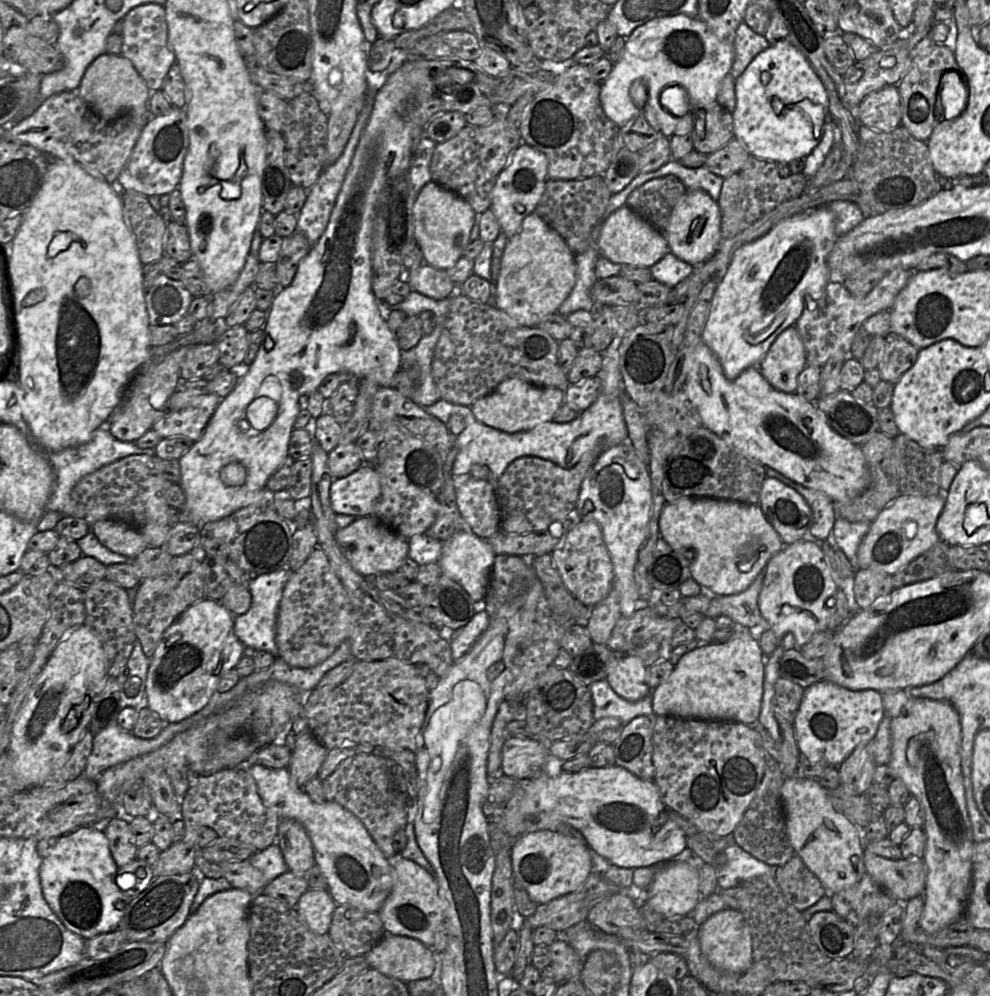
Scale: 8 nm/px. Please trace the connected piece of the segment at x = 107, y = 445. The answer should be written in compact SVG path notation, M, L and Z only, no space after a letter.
M104 425L93 431L87 443L48 453L47 457L54 471L54 487L46 504L46 512L59 512L63 515L63 508L68 504L72 489L85 475L130 455L154 456L155 449L140 448L135 442L120 441Z

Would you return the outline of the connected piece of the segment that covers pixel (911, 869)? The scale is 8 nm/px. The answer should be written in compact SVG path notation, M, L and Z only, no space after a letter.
M856 826L860 842L864 848L864 863L867 873L891 897L908 901L923 896L927 867L923 858L892 860L881 857L867 849L864 830Z

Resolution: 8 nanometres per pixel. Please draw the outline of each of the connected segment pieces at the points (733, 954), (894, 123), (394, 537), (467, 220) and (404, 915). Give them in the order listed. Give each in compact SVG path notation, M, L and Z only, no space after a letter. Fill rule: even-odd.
M727 907L711 915L699 926L698 938L703 954L719 970L740 973L753 964L750 928L739 910Z
M897 85L869 93L854 109L858 122L876 131L890 132L901 126L902 105Z
M374 515L358 518L350 525L338 528L334 537L351 566L368 579L398 571L408 557L408 540L381 523Z
M430 181L418 192L413 205L413 233L425 264L439 270L452 268L470 242L476 213L458 194Z
M397 855L392 864L395 884L378 912L385 931L415 938L431 948L435 942L437 928L446 918L446 903L440 896L438 881L434 875L412 860Z

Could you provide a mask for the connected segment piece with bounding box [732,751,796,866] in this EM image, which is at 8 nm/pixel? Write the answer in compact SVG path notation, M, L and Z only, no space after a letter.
M766 751L766 767L762 782L753 801L732 833L736 845L758 860L772 866L784 865L796 854L787 834L786 815L781 795L784 781L780 762L773 759Z

